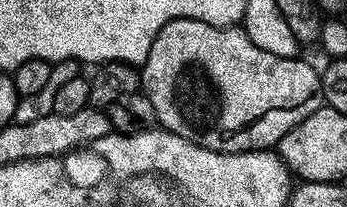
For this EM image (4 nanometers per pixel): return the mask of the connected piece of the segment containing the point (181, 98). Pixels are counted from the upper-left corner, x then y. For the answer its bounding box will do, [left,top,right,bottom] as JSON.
[140,17,324,153]

